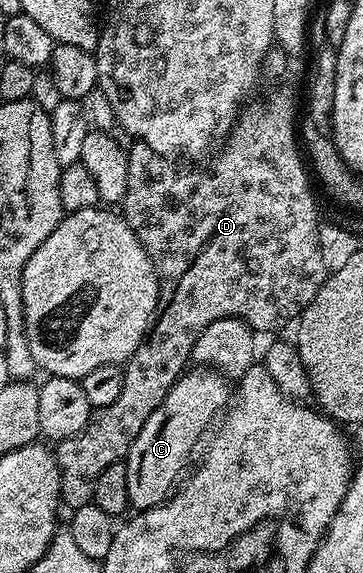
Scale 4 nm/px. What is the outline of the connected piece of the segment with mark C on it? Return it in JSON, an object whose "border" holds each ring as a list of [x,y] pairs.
{"border":[[[191,370],[180,375],[169,389],[165,401],[161,401],[161,405],[157,405],[157,409],[149,413],[149,421],[141,425],[141,433],[137,433],[137,441],[133,441],[127,454],[125,478],[129,501],[136,512],[148,511],[171,498],[180,482],[179,474],[182,473],[191,450],[198,445],[203,430],[216,422],[217,416],[226,408],[233,394],[228,380],[218,371]]]}

